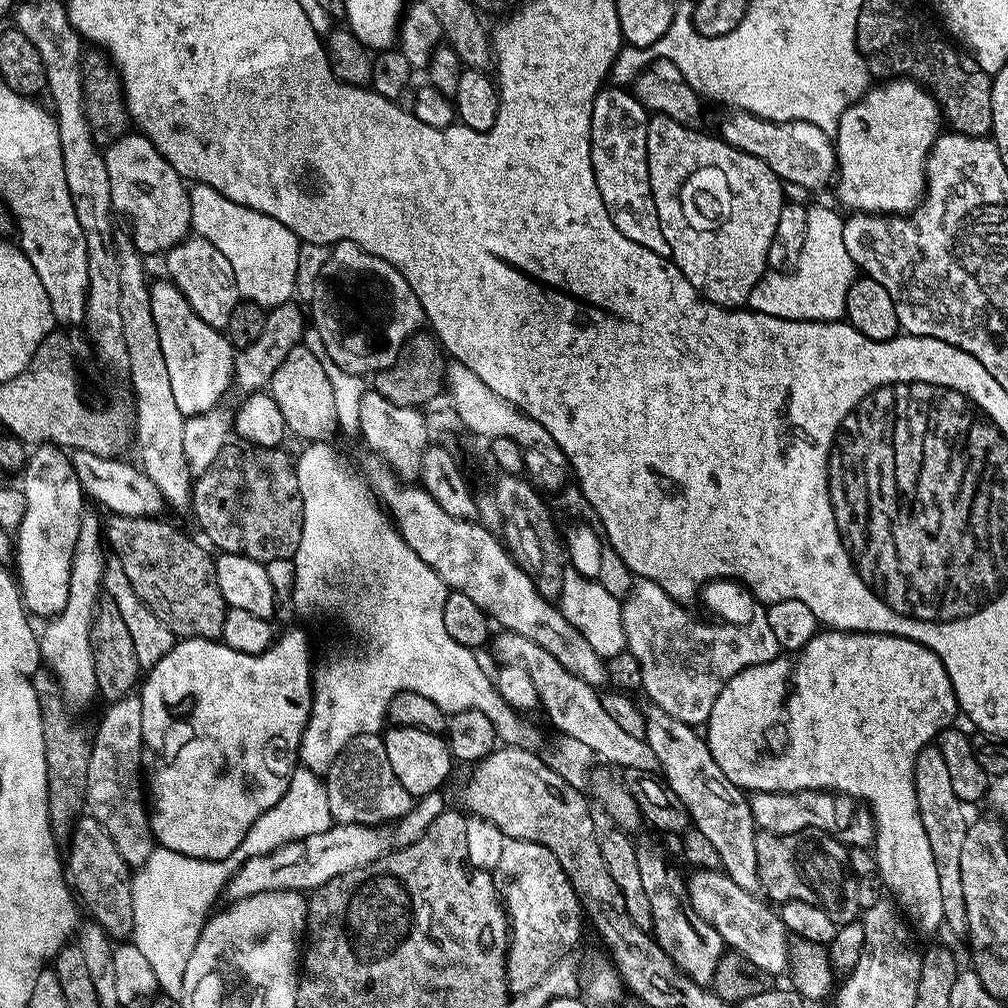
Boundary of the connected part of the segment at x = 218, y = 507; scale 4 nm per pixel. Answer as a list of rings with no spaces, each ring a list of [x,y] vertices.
[[[229,442],[218,458],[214,458],[210,470],[195,477],[190,512],[196,515],[196,524],[204,531],[203,539],[213,549],[221,553],[246,555],[263,562],[286,560],[296,553],[302,534],[302,498],[293,457],[288,457],[284,451],[283,447],[261,448],[247,442]]]

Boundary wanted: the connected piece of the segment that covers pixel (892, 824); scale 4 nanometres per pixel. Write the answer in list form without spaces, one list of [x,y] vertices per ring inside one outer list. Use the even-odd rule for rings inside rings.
[[[824,630],[810,642],[806,642],[806,646],[795,654],[781,654],[775,656],[770,662],[750,666],[746,670],[734,674],[734,678],[730,678],[730,682],[726,682],[726,686],[722,686],[722,690],[714,702],[714,710],[710,710],[710,718],[706,725],[706,739],[710,754],[714,758],[714,762],[718,762],[722,774],[735,788],[739,788],[745,793],[827,790],[857,802],[866,802],[872,813],[872,822],[876,825],[874,855],[879,879],[882,884],[884,879],[885,886],[896,895],[895,903],[906,913],[911,927],[917,933],[919,933],[918,931],[936,932],[941,931],[944,923],[942,893],[938,887],[938,870],[934,867],[934,854],[930,851],[930,842],[926,839],[926,830],[923,829],[922,818],[918,814],[918,800],[914,794],[914,762],[921,750],[929,747],[940,733],[955,721],[952,720],[955,716],[958,716],[958,705],[952,683],[946,674],[946,666],[942,666],[942,662],[935,656],[932,649],[922,646],[917,640],[907,640],[891,634]]]

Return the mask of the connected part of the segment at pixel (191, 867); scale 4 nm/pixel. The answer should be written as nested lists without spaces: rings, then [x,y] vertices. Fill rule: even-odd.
[[[298,766],[293,770],[282,798],[278,798],[278,802],[274,802],[266,814],[258,817],[254,826],[250,826],[246,838],[238,842],[236,849],[226,859],[190,858],[169,848],[153,847],[150,858],[146,858],[146,862],[135,869],[132,877],[134,926],[130,940],[150,962],[154,978],[157,979],[157,989],[175,998],[183,997],[184,975],[192,964],[196,948],[198,952],[201,947],[206,921],[213,911],[212,902],[219,892],[221,895],[228,885],[228,879],[243,864],[282,844],[310,838],[310,834],[322,834],[333,823],[325,781],[309,768]]]

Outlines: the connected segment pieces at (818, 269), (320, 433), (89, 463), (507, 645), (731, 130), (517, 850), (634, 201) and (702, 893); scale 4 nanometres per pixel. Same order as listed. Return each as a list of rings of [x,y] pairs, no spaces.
[[[820,204],[807,207],[806,237],[798,264],[790,273],[767,271],[748,295],[746,304],[751,311],[782,317],[783,320],[828,323],[839,321],[836,319],[845,315],[846,294],[856,278],[856,267],[842,240],[843,215],[834,210]]]
[[[297,346],[289,350],[284,361],[276,367],[270,381],[270,395],[282,414],[283,427],[291,435],[293,432],[301,436],[304,442],[324,442],[336,428],[338,406],[334,402],[333,387],[324,369],[325,361],[304,347]]]
[[[73,451],[70,456],[72,468],[85,497],[105,504],[109,513],[119,516],[155,516],[159,517],[163,508],[166,508],[164,496],[158,486],[144,473],[144,469],[135,463],[127,464],[124,458],[99,456],[93,452]]]
[[[504,630],[501,636],[491,641],[490,648],[496,651],[497,661],[519,662],[524,665],[526,674],[530,674],[534,682],[534,690],[538,690],[539,707],[544,708],[548,720],[557,728],[557,733],[578,738],[578,742],[590,746],[593,757],[605,760],[608,764],[617,764],[620,770],[633,768],[643,772],[655,773],[658,765],[654,758],[654,750],[650,750],[648,741],[634,738],[634,734],[626,734],[606,710],[602,710],[601,693],[582,678],[570,674],[551,654],[546,654],[542,646],[530,642],[530,638],[522,638],[518,634]]]
[[[748,113],[732,114],[720,130],[721,139],[744,153],[752,154],[774,171],[781,181],[806,190],[822,190],[835,179],[836,150],[829,133],[808,122],[774,123]]]
[[[505,839],[502,846],[502,854],[498,861],[498,866],[491,869],[492,880],[496,884],[496,895],[500,897],[508,914],[508,923],[510,925],[510,939],[508,942],[508,961],[506,962],[506,978],[508,979],[509,993],[519,994],[530,990],[530,986],[534,986],[534,982],[539,982],[542,974],[546,974],[546,970],[550,970],[556,965],[557,961],[565,959],[569,955],[568,952],[580,940],[580,912],[582,916],[582,901],[577,896],[576,891],[572,889],[572,883],[568,880],[568,875],[562,870],[562,866],[558,862],[558,858],[554,858],[554,854],[544,844],[538,842],[530,842],[529,840],[510,840]]]
[[[601,87],[592,103],[592,169],[608,216],[626,238],[668,256],[668,243],[660,229],[648,169],[648,122],[650,113],[631,91]]]
[[[697,869],[688,876],[688,900],[708,925],[714,926],[725,945],[735,952],[740,952],[759,969],[766,970],[773,976],[784,974],[788,967],[789,935],[781,922],[779,913],[770,909],[753,892],[748,892],[734,883],[723,871]]]

